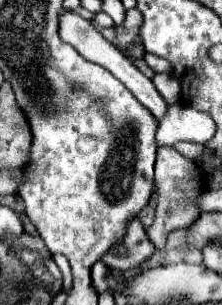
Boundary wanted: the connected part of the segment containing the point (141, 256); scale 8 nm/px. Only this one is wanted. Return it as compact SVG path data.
M135 217L135 221L127 223L127 235L123 235L117 245L123 245L127 249L127 255L119 257L113 251L107 251L103 257L103 263L111 269L117 269L117 271L127 271L127 269L139 267L155 251L139 217Z

